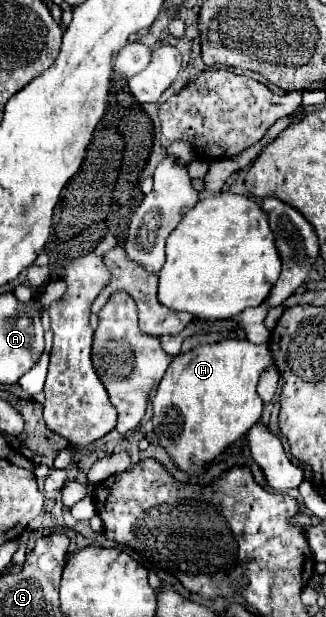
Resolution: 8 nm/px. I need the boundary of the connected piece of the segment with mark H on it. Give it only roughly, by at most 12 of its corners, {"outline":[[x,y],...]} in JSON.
{"outline":[[266,344],[174,356],[152,398],[160,446],[204,474],[258,422]]}

